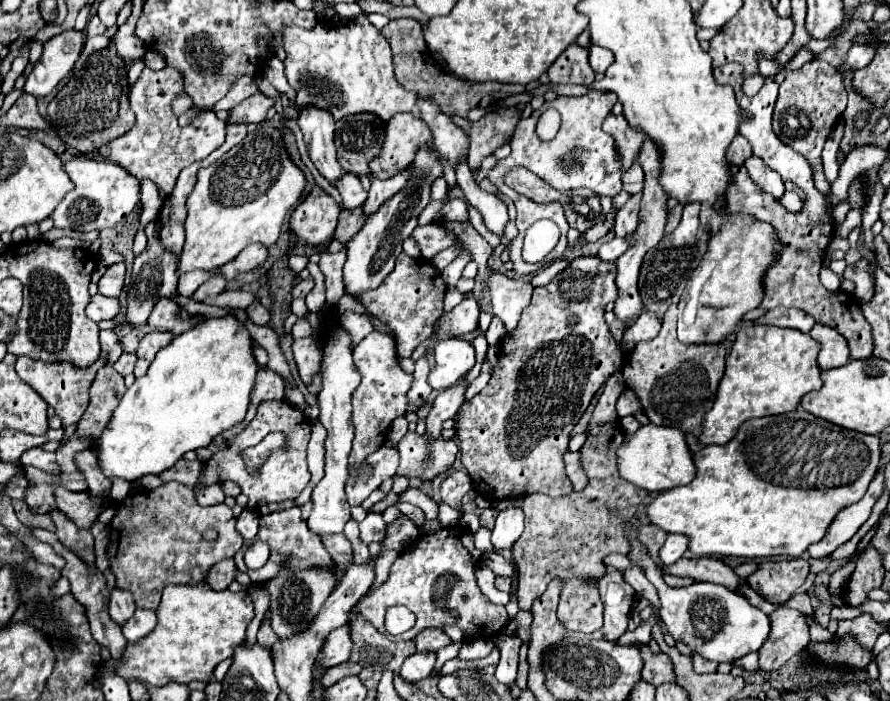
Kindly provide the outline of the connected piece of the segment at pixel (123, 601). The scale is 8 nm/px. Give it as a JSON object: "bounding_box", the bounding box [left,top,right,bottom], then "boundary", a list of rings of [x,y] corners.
{"bounding_box":[110,588,136,622],"boundary":[[[114,588],[110,592],[110,616],[114,618],[114,622],[126,622],[126,618],[130,618],[130,614],[134,614],[136,604],[134,604],[134,596],[130,590],[122,590],[122,588]]]}

